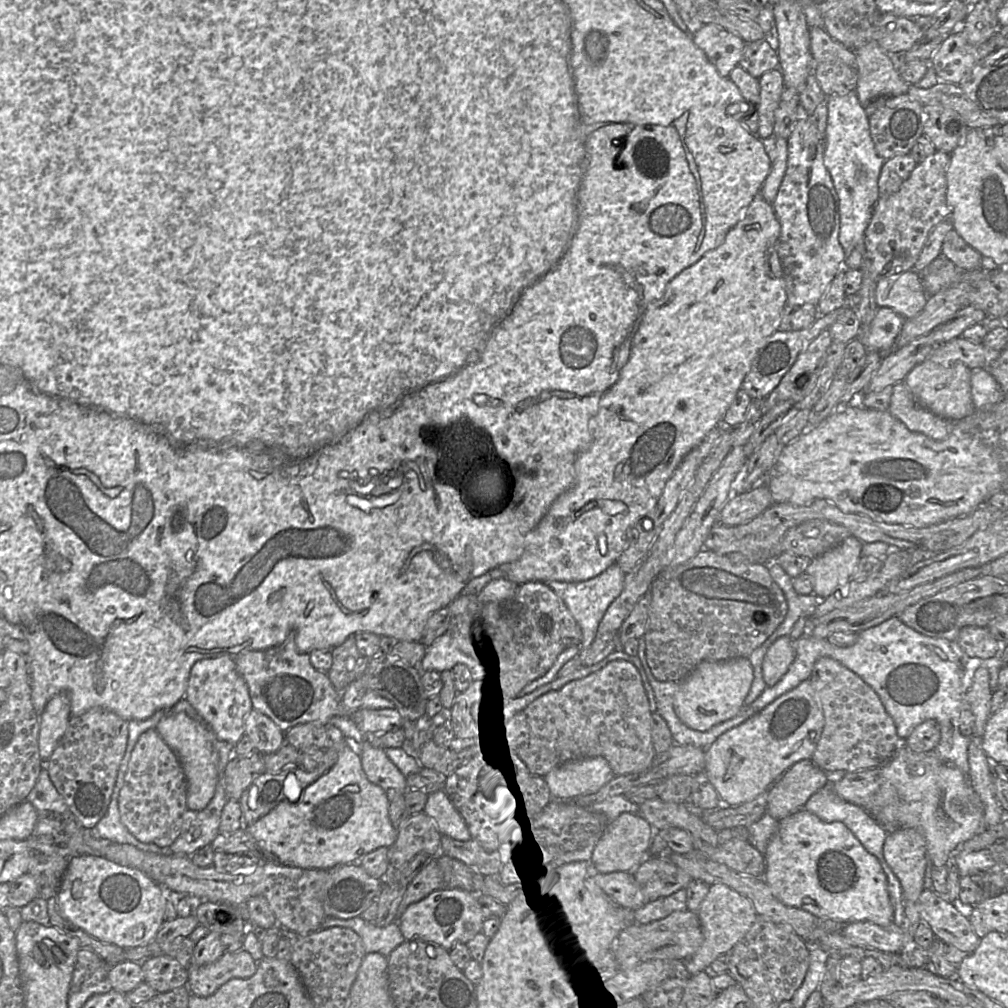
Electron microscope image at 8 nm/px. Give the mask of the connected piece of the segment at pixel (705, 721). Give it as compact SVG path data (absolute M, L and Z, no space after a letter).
M748 658L727 661L702 661L681 682L674 695L674 709L682 723L691 729L707 731L736 716L744 705L753 681Z

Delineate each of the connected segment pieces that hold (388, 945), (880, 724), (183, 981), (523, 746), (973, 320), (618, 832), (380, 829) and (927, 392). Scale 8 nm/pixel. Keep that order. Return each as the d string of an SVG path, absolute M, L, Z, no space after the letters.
M360 916L350 919L326 917L321 927L349 928L361 938L366 953L375 952L386 957L405 941L397 921L384 927L378 927L374 923L365 921Z
M830 657L819 658L809 677L824 715L824 727L811 757L825 772L880 768L902 744L895 723L877 693L853 671Z
M156 955L141 962L143 982L157 993L187 986L188 965L166 955Z
M617 660L585 678L571 681L559 690L542 695L524 710L508 731L497 738L459 752L440 747L430 739L415 752L415 759L422 767L447 776L475 755L499 747L514 747L526 756L539 777L545 777L552 769L566 762L597 756L605 758L615 776L620 776L642 773L654 765L655 750L651 730L652 713L641 675L633 663Z
M969 305L957 311L950 319L937 326L929 334L935 346L941 345L962 336L965 329L977 323L983 323L987 318L988 316L983 310Z
M623 813L609 823L592 855L594 872L610 874L615 872L632 872L647 857L655 830L638 813Z
M327 723L325 725L326 734L328 735L329 741L332 742L334 748L338 752L337 762L320 778L318 778L313 783L309 784L306 788L302 790L300 798L296 802L290 802L289 800L282 801L279 803L273 810L271 810L267 815L261 817L256 822L246 827L247 831L254 837L256 840L260 851L262 852L263 858L265 861L277 861L282 865L302 868L302 869L332 869L336 866L358 863L364 855L376 850L379 847L389 848L397 838L398 829L395 829L391 824L389 819L389 803L390 801L387 798L385 791L371 783L361 765L361 760L359 755L354 753L350 747L345 742L345 737L342 732L335 726Z
M926 359L906 375L904 383L922 407L945 419L959 421L976 411L971 394L971 369L961 362L940 365Z

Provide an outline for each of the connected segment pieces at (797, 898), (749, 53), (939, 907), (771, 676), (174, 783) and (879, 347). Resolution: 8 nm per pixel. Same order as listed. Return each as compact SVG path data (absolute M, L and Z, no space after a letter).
M801 808L778 821L778 828L764 853L766 869L763 875L774 896L787 906L803 909L821 919L842 924L870 921L888 926L894 921L894 907L888 892L887 876L877 859L840 821L824 822Z
M763 39L746 44L738 66L758 79L765 72L778 68L778 65L776 45L772 39Z
M926 888L920 894L917 904L921 921L931 927L936 938L967 954L978 948L981 938L955 904L946 901L933 889Z
M788 635L775 640L762 661L762 676L768 687L775 685L794 660L794 641Z
M155 729L146 730L137 740L119 793L118 807L121 822L140 842L166 847L182 832L182 815L187 809L185 774L177 754Z
M878 307L872 322L861 330L859 339L868 351L890 353L905 320L889 307Z

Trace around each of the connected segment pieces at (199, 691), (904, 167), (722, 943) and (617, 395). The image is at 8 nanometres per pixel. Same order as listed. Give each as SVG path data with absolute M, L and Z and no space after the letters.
M221 655L198 660L191 668L184 699L203 718L217 739L235 745L245 734L245 719L253 707L247 685L238 673L232 656Z
M910 153L885 160L878 179L880 196L896 193L916 165Z
M720 883L709 887L699 907L698 916L702 926L703 942L698 950L684 962L690 975L708 970L714 960L729 953L759 917L753 903L747 897Z
M759 191L739 221L729 230L723 243L717 248L707 251L696 263L671 279L666 285L663 297L649 304L633 337L630 355L625 366L617 381L607 390L600 401L599 410L593 422L591 443L579 454L575 462L575 479L572 487L554 500L539 524L527 535L522 556L515 562L498 567L505 578L518 585L536 581L582 582L600 575L607 568L616 564L619 556L628 547L627 531L655 508L666 483L683 459L704 440L710 431L718 426L723 426L722 419L735 400L757 351L766 339L779 328L781 314L787 299L781 263L776 251L779 236L780 224L772 205L763 199Z

